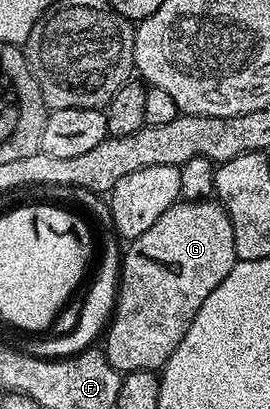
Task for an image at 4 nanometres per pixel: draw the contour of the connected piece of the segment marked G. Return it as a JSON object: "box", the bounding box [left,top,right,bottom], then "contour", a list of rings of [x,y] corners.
{"box":[104,199,239,373],"contour":[[[217,199],[182,200],[173,204],[144,234],[125,245],[118,281],[118,295],[113,313],[104,332],[104,351],[108,362],[120,373],[161,369],[172,358],[172,350],[180,346],[180,338],[188,334],[196,310],[204,306],[204,298],[232,274],[232,266],[239,261],[236,242],[232,238],[232,222]]]}

